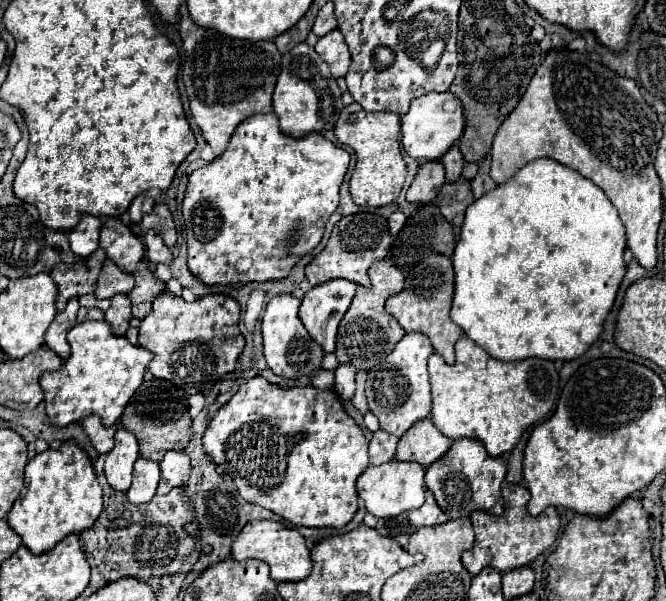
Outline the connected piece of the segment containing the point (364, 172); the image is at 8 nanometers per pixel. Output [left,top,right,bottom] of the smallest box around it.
[334,103,406,207]

